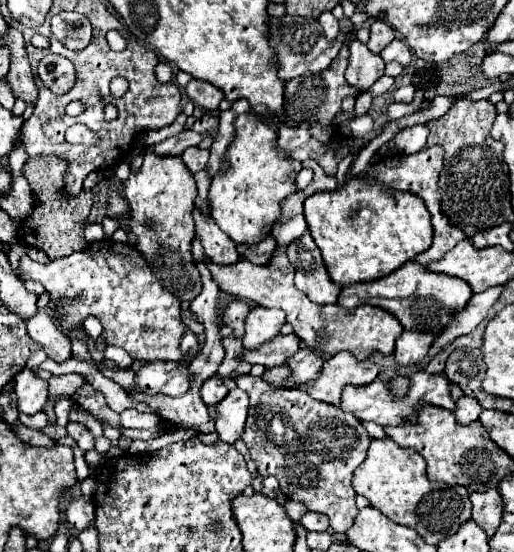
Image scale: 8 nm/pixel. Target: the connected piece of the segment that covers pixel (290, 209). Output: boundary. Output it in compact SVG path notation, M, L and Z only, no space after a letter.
M304 161L304 167L314 171L314 179L312 183L302 189L296 191L288 197L284 197L284 201L280 203L282 207L282 215L280 219L274 223L272 227L272 237L276 241L276 249L270 257L270 261L266 265L254 265L250 261L236 261L232 265L216 265L212 263L202 249L202 243L198 237L194 237L192 241L192 257L194 263L204 261L212 273L212 279L216 281L216 285L220 287L220 291L234 295L234 297L242 297L248 301L254 301L260 307L278 307L288 315L288 323L292 325L294 333L302 339L302 343L306 343L310 349L314 349L316 353L328 353L328 355L336 355L338 351L350 351L354 357L368 357L372 351L380 351L382 355L390 355L394 351L394 343L396 339L402 335L402 325L396 321L396 317L392 317L388 311L374 307L374 305L358 305L352 309L340 307L340 305L318 305L312 303L308 299L308 295L300 293L294 287L294 267L288 261L288 247L302 237L308 231L304 213L302 213L302 203L306 197L310 197L316 191L332 191L336 189L336 177L330 177L322 171L322 167L314 161Z

